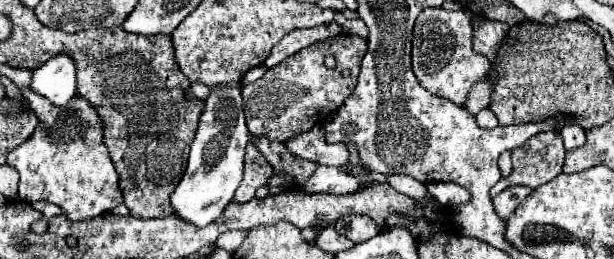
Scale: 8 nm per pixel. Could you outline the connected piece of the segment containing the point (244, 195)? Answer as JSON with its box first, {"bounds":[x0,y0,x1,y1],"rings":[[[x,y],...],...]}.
{"bounds":[235,143,273,203],"rings":[[[249,143],[247,155],[245,155],[245,175],[243,175],[239,189],[235,191],[235,201],[247,203],[251,197],[255,197],[257,187],[265,185],[271,173],[273,173],[273,167],[263,159],[263,155],[259,155],[257,147]]]}

